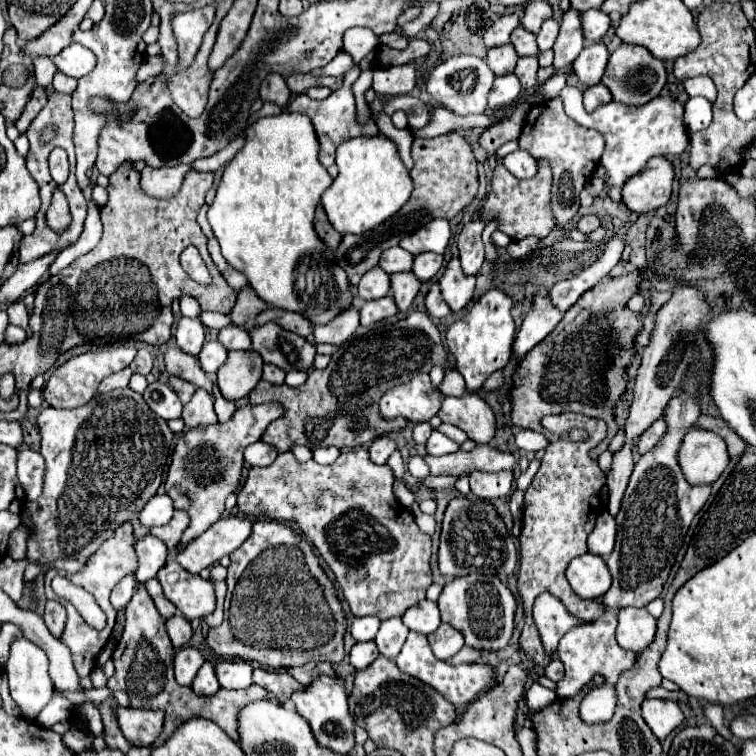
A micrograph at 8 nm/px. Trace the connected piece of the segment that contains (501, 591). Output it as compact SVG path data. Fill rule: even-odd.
M464 575L446 583L440 593L438 607L442 613L442 621L458 629L466 645L478 651L500 651L510 643L514 633L514 613L516 599L508 589L508 583L496 575Z

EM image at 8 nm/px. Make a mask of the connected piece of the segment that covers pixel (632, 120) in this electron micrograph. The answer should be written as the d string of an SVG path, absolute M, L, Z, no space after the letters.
M566 85L558 97L562 99L570 119L574 119L584 127L596 129L604 135L606 149L602 153L600 163L604 163L612 187L622 187L624 181L636 175L650 157L680 155L688 147L688 133L682 125L684 107L672 97L654 97L650 103L640 107L628 107L616 101L610 101L598 107L594 113L586 113L586 109L582 107L582 93L576 87Z

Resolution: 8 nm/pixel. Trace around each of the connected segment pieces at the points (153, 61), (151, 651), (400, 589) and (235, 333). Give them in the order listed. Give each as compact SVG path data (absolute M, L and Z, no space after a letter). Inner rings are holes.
M148 57L144 63L142 63L142 67L140 67L140 71L137 71L136 80L139 83L144 82L150 75L158 75L158 73L162 73L162 69L164 69L164 57Z
M136 583L134 597L126 607L124 633L122 633L118 647L114 649L112 661L114 661L116 673L112 679L108 679L110 689L126 689L132 697L132 707L162 709L166 713L164 729L162 729L162 735L158 737L156 745L158 743L162 745L168 739L164 731L168 731L168 735L172 735L176 731L176 727L180 727L182 723L186 723L192 717L204 717L204 719L218 723L218 727L222 727L228 733L228 737L232 737L238 743L238 729L236 729L238 713L250 701L268 699L268 691L264 691L260 685L250 685L248 689L242 689L242 691L220 689L216 695L196 695L190 687L178 685L174 679L174 665L172 665L172 661L174 661L172 641L168 639L162 615L156 611L152 597L148 595L148 591L142 583Z
M366 449L344 451L332 465L320 465L316 461L300 465L292 453L282 453L268 467L250 469L238 493L238 507L248 517L266 515L266 519L286 523L294 521L298 531L314 545L318 555L334 571L352 615L376 615L384 621L404 615L408 607L420 603L420 599L426 597L426 589L432 585L430 535L422 533L410 509L396 501L392 493L392 483L392 469L388 465L372 463Z
M226 325L220 329L218 333L220 343L230 351L230 349L238 349L238 351L250 351L252 349L252 341L250 335L244 327L238 325Z

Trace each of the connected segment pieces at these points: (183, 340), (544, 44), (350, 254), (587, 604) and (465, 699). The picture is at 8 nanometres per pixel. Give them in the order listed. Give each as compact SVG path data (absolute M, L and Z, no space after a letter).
M182 317L178 327L176 327L176 345L178 349L182 349L188 355L198 355L202 345L204 345L204 325L200 323L200 319L188 319Z
M548 19L544 25L542 25L542 29L540 29L540 33L538 33L538 47L540 47L540 51L546 51L546 49L552 49L552 45L554 45L554 41L556 41L556 35L558 35L558 23L554 21L554 19Z
M450 131L434 139L416 139L412 143L412 159L414 159L414 167L410 175L414 179L414 191L408 203L400 211L396 211L392 219L380 223L380 227L374 227L364 235L344 235L340 247L334 251L338 265L348 273L352 285L358 285L362 275L378 265L382 251L398 245L400 239L424 227L428 219L436 219L436 217L448 221L454 219L464 207L468 207L474 201L478 193L478 169L476 169L478 163L472 155L470 145L460 133Z
M560 413L560 415L544 417L542 427L548 431L558 431L558 433L568 433L570 429L580 427L590 433L590 441L576 443L576 441L570 441L568 437L564 437L556 443L550 443L546 447L546 455L540 463L540 469L532 479L532 485L524 493L524 517L522 517L524 527L520 533L520 547L522 549L520 549L518 591L524 601L526 625L520 635L520 645L526 651L526 657L530 661L546 667L552 657L548 653L544 653L540 633L538 633L534 619L532 619L532 605L540 593L548 591L548 593L556 595L566 605L570 615L586 619L586 621L594 621L606 611L606 607L602 603L580 599L570 589L570 583L564 577L564 571L566 571L570 559L584 555L588 551L586 539L588 539L588 535L600 515L600 507L602 507L600 491L602 491L606 479L604 479L604 473L598 467L598 463L590 459L588 451L592 447L596 447L606 437L606 423L602 419L592 419L586 415Z
M408 633L408 639L400 651L400 655L396 657L396 665L400 667L400 671L428 683L430 687L434 687L438 693L442 693L446 699L450 699L456 707L460 705L466 705L470 703L472 699L476 699L482 691L490 689L490 681L492 681L492 667L490 665L484 665L484 663L472 663L472 665L450 665L446 661L438 661L434 657L434 653L430 651L430 645L428 645L428 639L426 635L420 635L420 633Z

